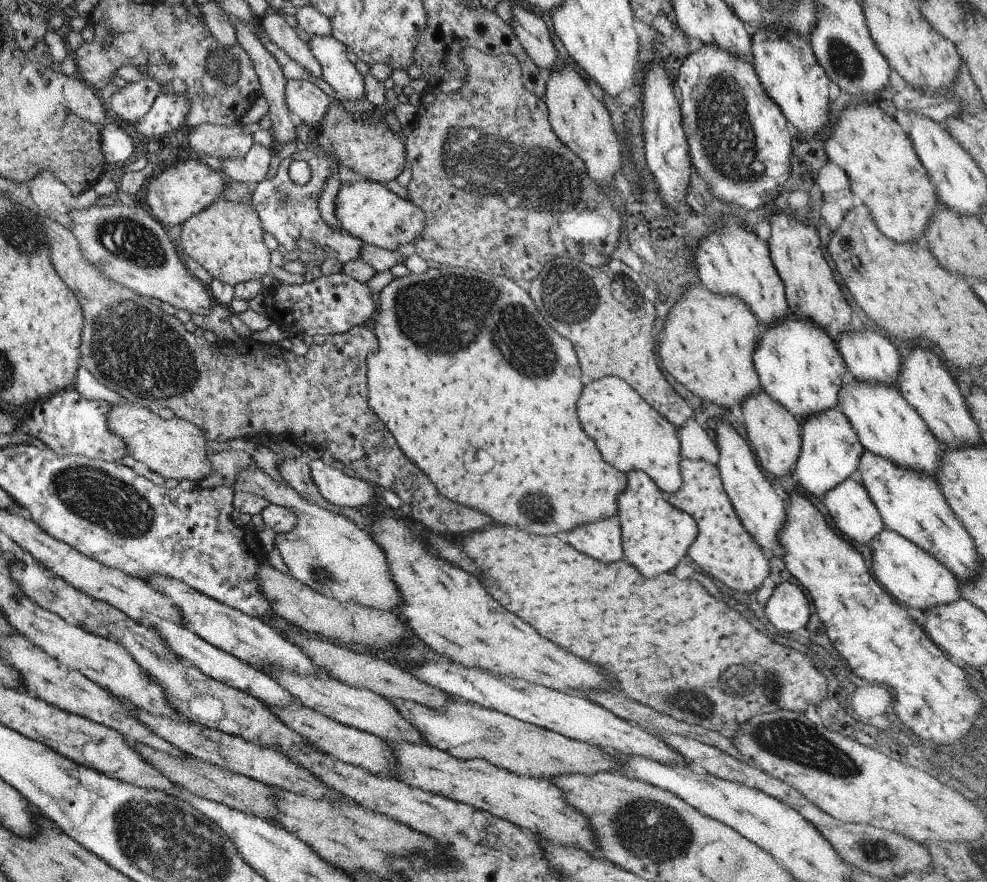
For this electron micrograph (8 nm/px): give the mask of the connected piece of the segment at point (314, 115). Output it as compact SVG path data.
M287 79L284 84L284 99L294 119L315 130L332 97L328 97L309 81Z

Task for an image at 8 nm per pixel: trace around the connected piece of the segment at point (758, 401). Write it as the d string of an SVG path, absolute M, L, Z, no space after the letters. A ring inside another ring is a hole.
M763 388L747 395L740 402L740 410L747 442L751 450L753 449L756 461L765 472L775 476L775 480L781 481L788 471L791 473L791 468L798 457L801 424L784 406L769 397Z

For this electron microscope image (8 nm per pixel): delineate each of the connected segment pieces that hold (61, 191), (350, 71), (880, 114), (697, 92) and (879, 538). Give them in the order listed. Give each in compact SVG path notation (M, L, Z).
M41 171L28 182L28 192L42 214L71 230L71 211L80 211L95 205L97 195L92 188L72 194L61 181L49 171Z
M309 35L309 50L320 66L320 78L339 99L357 100L364 96L363 77L345 57L345 47L333 37Z
M852 103L839 110L837 122L823 148L827 160L839 166L846 174L855 200L868 208L876 227L887 238L905 243L917 238L922 241L927 221L938 204L936 192L913 150L909 137L903 133L893 117L887 116L877 105Z
M702 45L694 52L688 52L684 61L679 67L678 73L674 78L675 86L679 87L681 94L681 102L679 102L682 127L688 144L688 151L693 170L711 187L712 196L716 196L719 200L731 204L730 206L742 206L744 209L753 210L761 204L765 204L782 191L783 182L789 178L790 164L789 156L791 156L791 136L787 131L787 119L781 114L779 107L765 94L761 83L759 82L757 73L750 58L738 57L728 53L717 45Z
M881 529L871 540L871 568L879 584L891 597L905 607L925 609L935 605L944 605L960 597L958 583L952 572L949 572L936 558L926 550L903 538L900 534Z

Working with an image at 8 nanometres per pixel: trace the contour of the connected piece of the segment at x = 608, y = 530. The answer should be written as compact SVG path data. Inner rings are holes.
M616 515L579 525L565 534L565 540L575 550L605 564L623 556L620 524Z

